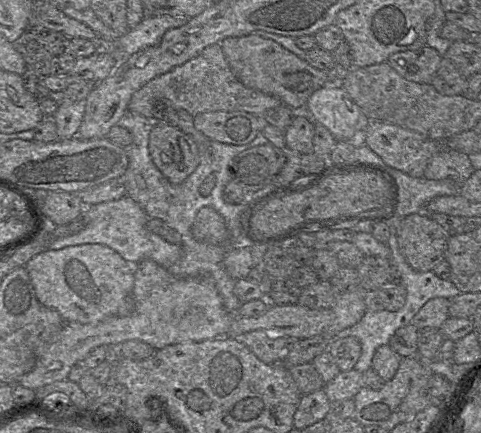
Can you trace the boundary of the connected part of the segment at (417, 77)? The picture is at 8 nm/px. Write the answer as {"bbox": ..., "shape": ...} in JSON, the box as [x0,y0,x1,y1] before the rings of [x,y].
{"bbox":[388,45,442,84],"shape":[[[425,45],[417,50],[396,52],[388,58],[390,66],[403,78],[421,84],[432,84],[442,56]]]}

